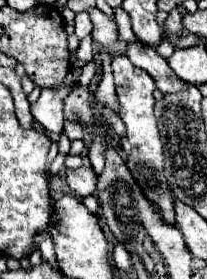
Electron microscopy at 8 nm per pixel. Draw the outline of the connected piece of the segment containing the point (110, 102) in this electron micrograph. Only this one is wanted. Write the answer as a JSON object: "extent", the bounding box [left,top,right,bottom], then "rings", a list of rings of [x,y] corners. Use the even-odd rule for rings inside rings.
{"extent":[94,50,120,114],"rings":[[[102,50],[100,52],[100,60],[102,60],[102,78],[100,78],[100,84],[94,92],[94,100],[104,106],[104,108],[110,108],[112,112],[120,114],[120,104],[118,104],[118,94],[116,94],[116,84],[114,84],[114,76],[112,76],[112,68],[110,68],[110,62],[112,62],[112,56]]]}

